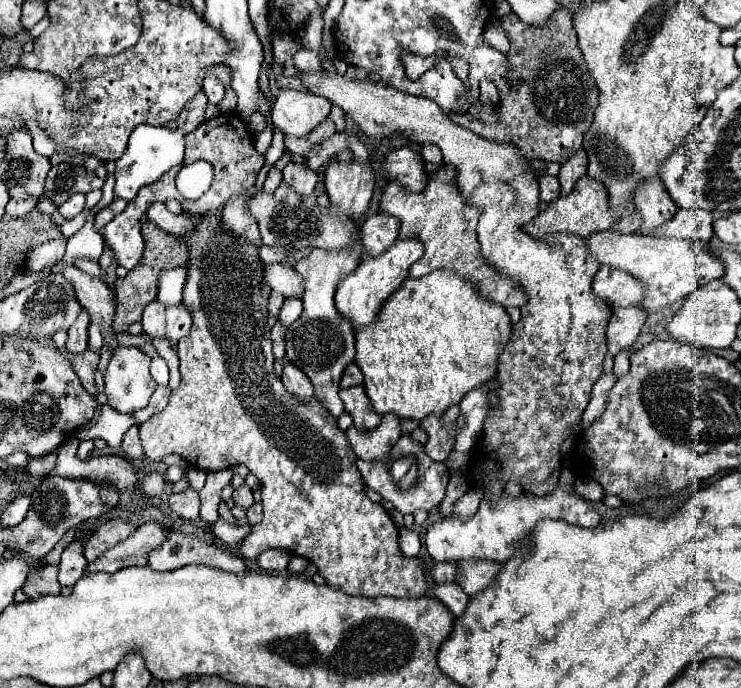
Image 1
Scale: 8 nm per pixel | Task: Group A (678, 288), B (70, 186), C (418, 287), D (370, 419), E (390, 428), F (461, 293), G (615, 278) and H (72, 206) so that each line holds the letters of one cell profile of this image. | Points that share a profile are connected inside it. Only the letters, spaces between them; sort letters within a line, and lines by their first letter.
A
B
C F
D
E
G
H

